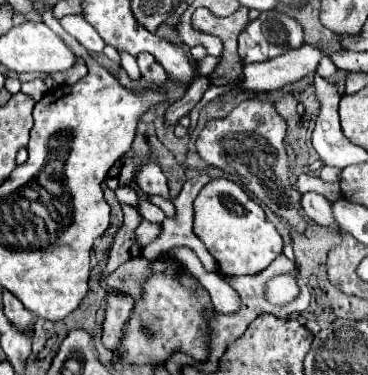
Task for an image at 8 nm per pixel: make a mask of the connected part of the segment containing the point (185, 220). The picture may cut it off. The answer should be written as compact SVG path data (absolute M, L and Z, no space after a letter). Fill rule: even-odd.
M202 174L198 180L188 180L182 186L180 196L174 198L176 218L166 218L162 222L162 230L156 236L156 240L144 248L146 260L156 260L160 252L166 252L172 246L190 246L208 272L218 270L216 258L206 250L204 244L192 232L192 202L198 196L200 188L208 184L208 180L210 176Z

